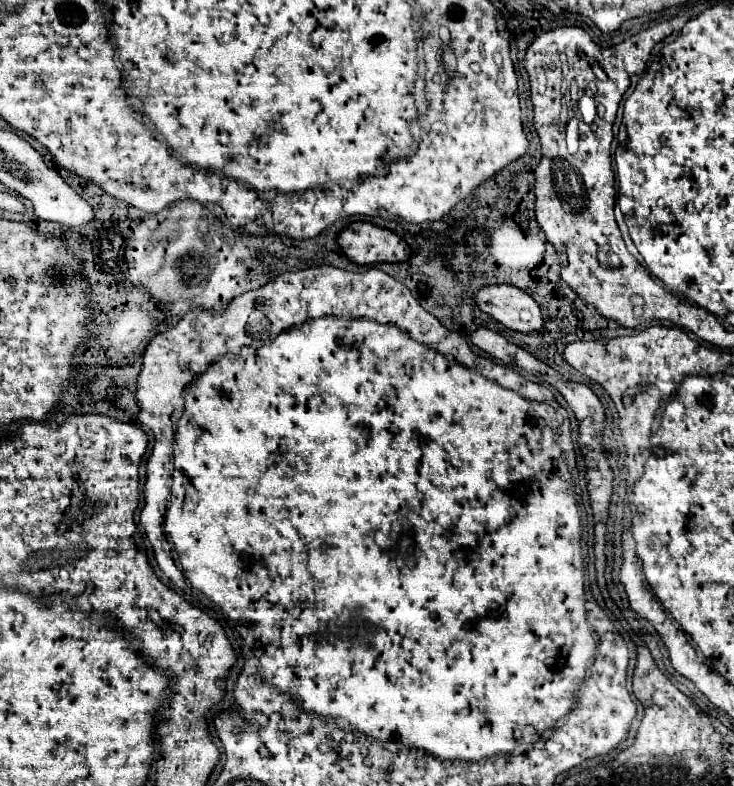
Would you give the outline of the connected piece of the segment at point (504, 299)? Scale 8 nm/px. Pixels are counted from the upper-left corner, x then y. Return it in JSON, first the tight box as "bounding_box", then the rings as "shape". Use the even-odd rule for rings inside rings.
{"bounding_box":[474,285,544,333],"shape":[[[486,285],[474,293],[474,303],[512,331],[534,333],[544,325],[536,301],[514,285]]]}

